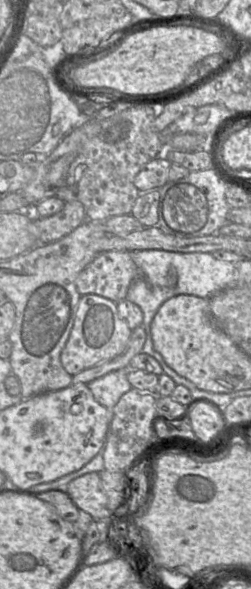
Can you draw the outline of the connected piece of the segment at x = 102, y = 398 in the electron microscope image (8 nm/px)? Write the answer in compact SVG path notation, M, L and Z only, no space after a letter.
M119 369L87 384L96 401L107 410L108 425L110 424L115 405L121 396L132 388L127 379L127 374L128 369Z

